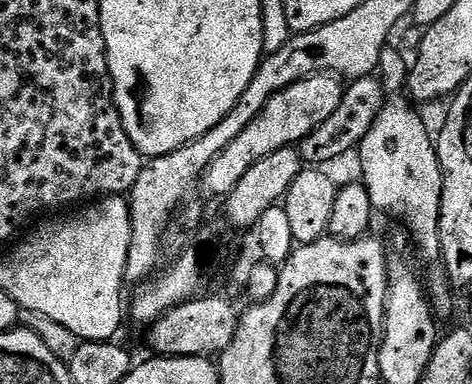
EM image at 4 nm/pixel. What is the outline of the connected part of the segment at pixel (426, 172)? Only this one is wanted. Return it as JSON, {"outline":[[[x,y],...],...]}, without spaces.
{"outline":[[[388,97],[384,101],[373,124],[367,129],[367,135],[359,143],[357,155],[359,154],[359,166],[363,169],[361,181],[369,192],[372,207],[376,211],[384,210],[407,225],[420,256],[428,262],[425,293],[431,309],[443,319],[455,310],[455,302],[451,299],[451,277],[447,275],[447,269],[442,263],[439,231],[443,169],[439,163],[439,151],[433,141],[433,134],[427,131],[422,116],[415,111],[418,109],[406,97],[403,98]]]}

